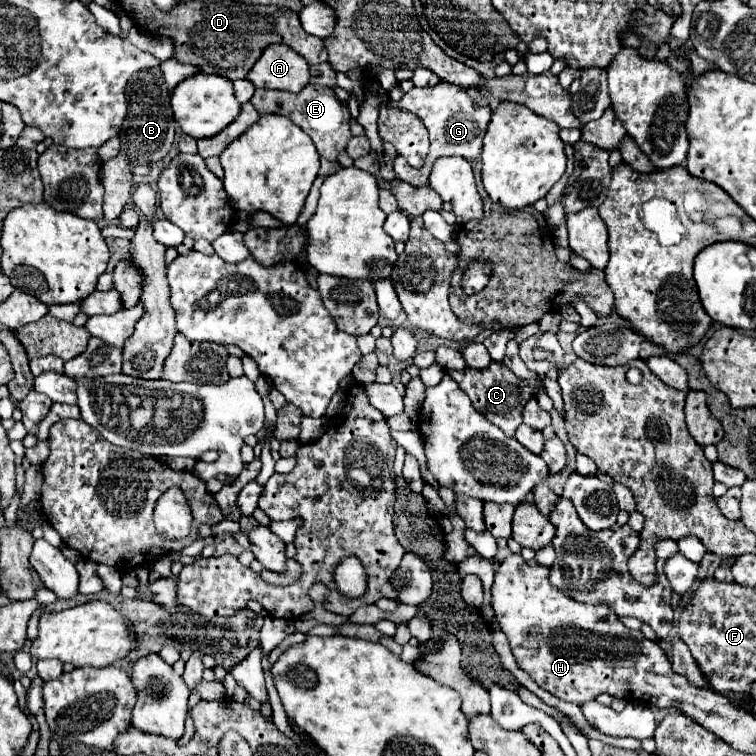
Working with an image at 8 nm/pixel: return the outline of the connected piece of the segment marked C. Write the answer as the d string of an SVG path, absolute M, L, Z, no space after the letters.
M496 361L484 371L466 369L466 371L450 371L450 375L458 379L460 389L468 393L478 413L482 413L490 423L498 425L508 437L514 437L514 431L522 423L522 409L534 393L530 385L526 385L524 381L518 381L518 377L514 377L514 373L510 373L510 369L506 369L504 363L496 363Z

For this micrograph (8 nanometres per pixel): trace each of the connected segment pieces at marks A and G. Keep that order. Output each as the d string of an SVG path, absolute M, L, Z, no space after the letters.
M278 43L268 45L248 73L248 81L252 81L256 87L282 89L290 93L302 91L308 85L308 79L308 63L288 45Z
M440 81L440 85L436 85L436 87L424 87L424 89L414 87L408 93L404 93L404 97L400 101L390 101L390 105L418 115L430 133L430 153L426 157L424 167L408 169L408 173L404 169L404 173L396 173L398 179L402 179L414 187L422 187L422 185L428 185L428 177L430 177L430 171L432 171L432 165L436 159L440 159L444 155L460 155L466 159L474 159L480 155L482 137L484 137L486 125L490 121L490 107L476 107L472 103L472 99L468 97L466 89Z

